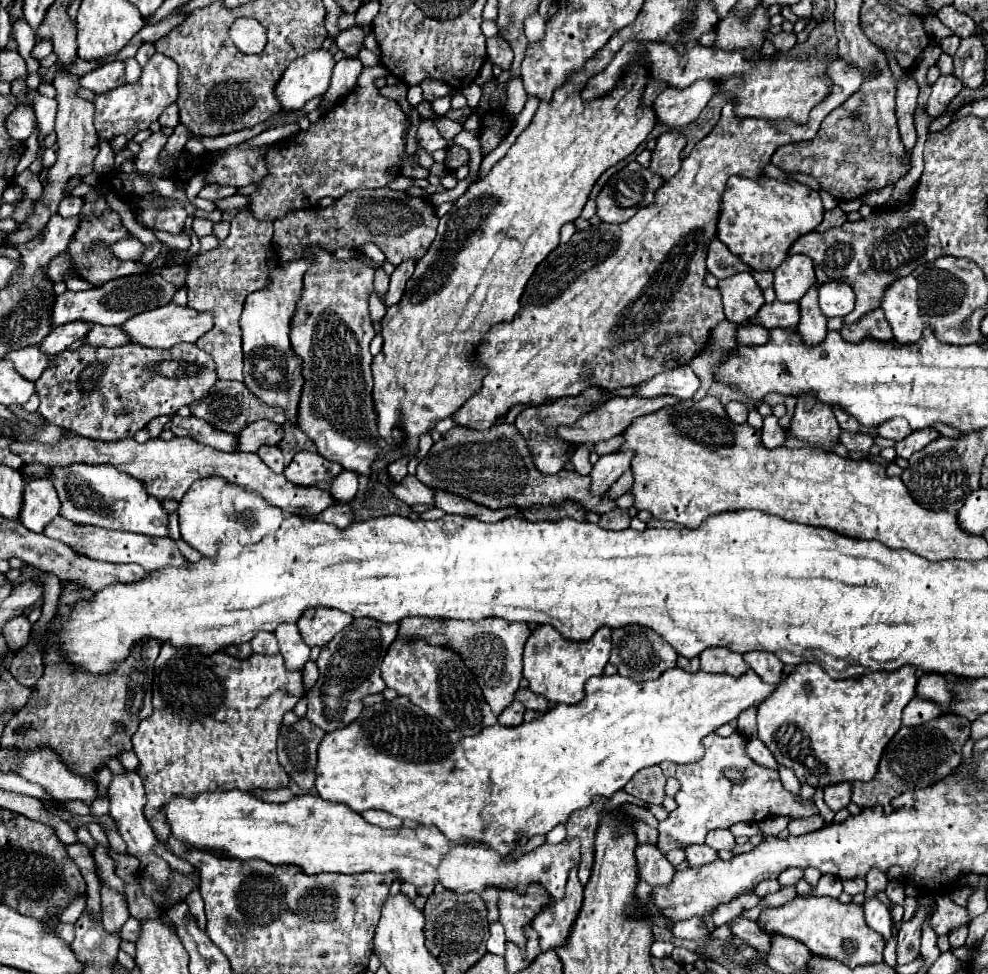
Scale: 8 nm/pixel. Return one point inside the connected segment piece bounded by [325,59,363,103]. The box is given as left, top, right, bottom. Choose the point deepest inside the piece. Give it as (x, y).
(346, 72)

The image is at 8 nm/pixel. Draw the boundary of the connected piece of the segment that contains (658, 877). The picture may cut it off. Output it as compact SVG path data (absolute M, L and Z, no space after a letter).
M639 843L635 849L637 865L639 865L639 875L649 883L649 885L665 885L671 881L675 867L665 859L665 855L659 851L657 845L653 843Z

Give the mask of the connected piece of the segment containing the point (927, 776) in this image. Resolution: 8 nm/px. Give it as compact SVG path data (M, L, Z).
M943 715L943 717L937 717L937 719L917 725L917 727L901 727L897 731L897 735L887 743L875 777L869 783L855 783L855 781L851 783L851 801L863 809L875 807L875 805L887 805L893 797L897 797L909 789L921 789L921 787L933 785L939 779L947 777L961 763L961 747L969 739L969 729L971 729L971 723L965 717L957 717L957 715Z

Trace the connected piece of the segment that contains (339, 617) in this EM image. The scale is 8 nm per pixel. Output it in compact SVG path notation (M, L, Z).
M309 609L299 619L297 627L309 647L323 647L351 623L353 617L349 613L341 613L335 609Z

